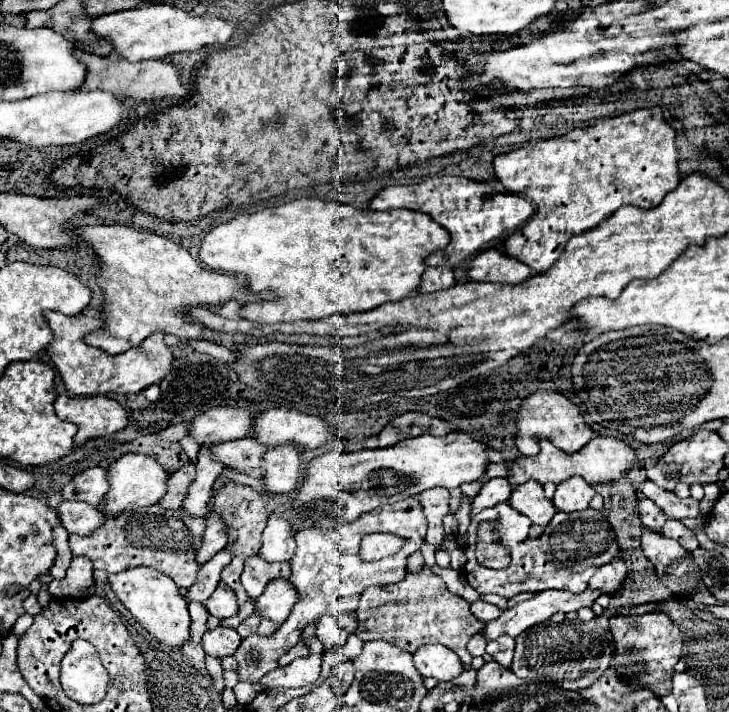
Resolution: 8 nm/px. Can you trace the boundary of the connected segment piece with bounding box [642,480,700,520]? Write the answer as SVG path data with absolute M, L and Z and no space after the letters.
M650 480L644 482L642 492L646 498L650 498L654 504L658 504L658 508L668 516L668 518L696 518L700 514L700 502L694 498L678 498L674 492L670 490L662 490L656 484L652 484Z

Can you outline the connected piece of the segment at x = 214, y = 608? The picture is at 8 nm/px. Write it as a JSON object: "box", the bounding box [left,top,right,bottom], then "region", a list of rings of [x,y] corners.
{"box":[204,582,238,618],"region":[[[220,582],[218,588],[214,590],[214,594],[204,602],[206,610],[216,616],[216,618],[230,618],[230,616],[236,616],[238,612],[238,604],[236,604],[236,596],[234,592],[224,584]]]}

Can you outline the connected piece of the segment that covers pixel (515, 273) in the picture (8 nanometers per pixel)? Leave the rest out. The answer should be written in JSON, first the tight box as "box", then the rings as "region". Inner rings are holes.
{"box":[468,248,534,284],"region":[[[490,248],[480,252],[472,262],[468,276],[478,282],[500,282],[500,284],[520,284],[534,272],[528,264],[508,256],[502,250]]]}

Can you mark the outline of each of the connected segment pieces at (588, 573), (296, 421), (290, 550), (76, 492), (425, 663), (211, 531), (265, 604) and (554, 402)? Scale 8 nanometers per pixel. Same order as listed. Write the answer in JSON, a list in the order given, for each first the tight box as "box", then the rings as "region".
[{"box":[464,510,620,598],"region":[[[582,510],[582,512],[558,512],[550,524],[546,526],[546,532],[536,540],[518,540],[518,530],[508,526],[506,520],[502,520],[502,526],[494,534],[500,534],[500,544],[506,546],[512,554],[512,564],[506,570],[490,570],[476,562],[474,558],[474,546],[476,536],[470,532],[470,526],[464,534],[464,554],[468,558],[464,566],[464,576],[468,584],[480,592],[480,594],[498,594],[504,598],[512,598],[524,590],[532,590],[528,586],[536,588],[556,588],[556,590],[568,590],[568,592],[584,592],[588,588],[588,580],[600,568],[602,564],[610,562],[612,556],[620,556],[620,548],[616,542],[616,536],[604,518],[604,510]]]},{"box":[250,408,334,450],"region":[[[276,408],[256,414],[254,432],[250,436],[268,446],[292,444],[300,450],[314,450],[332,440],[334,432],[330,424],[318,416],[290,408]]]},{"box":[260,514,296,562],"region":[[[272,514],[262,534],[260,556],[268,562],[282,562],[282,560],[290,560],[294,556],[294,550],[296,544],[290,524],[282,516]]]},{"box":[62,466,108,506],"region":[[[92,466],[88,470],[76,474],[62,488],[62,498],[82,500],[92,506],[98,506],[106,494],[108,494],[108,470],[102,466]]]},{"box":[414,644,462,680],"region":[[[430,644],[414,652],[414,666],[422,676],[432,676],[436,680],[452,680],[462,672],[462,662],[450,648],[442,644]]]},{"box":[196,510,228,564],"region":[[[212,510],[212,512],[206,516],[204,542],[202,542],[200,550],[196,552],[196,560],[198,560],[198,564],[208,562],[216,552],[224,550],[226,544],[228,544],[228,536],[226,536],[224,520],[220,520],[220,514]]]},{"box":[256,580,298,624],"region":[[[272,580],[268,582],[262,596],[256,600],[256,608],[268,620],[282,624],[292,612],[298,600],[298,592],[290,580]]]},{"box":[516,390,592,454],"region":[[[546,390],[546,392],[534,392],[528,398],[524,398],[520,412],[516,416],[518,424],[518,436],[516,436],[516,446],[522,454],[536,454],[540,450],[540,440],[550,440],[556,448],[564,452],[576,452],[588,444],[592,438],[592,428],[584,422],[580,408],[570,402],[562,392]]]}]

